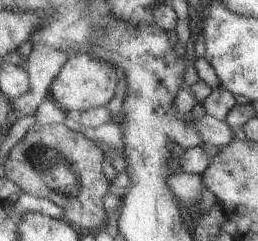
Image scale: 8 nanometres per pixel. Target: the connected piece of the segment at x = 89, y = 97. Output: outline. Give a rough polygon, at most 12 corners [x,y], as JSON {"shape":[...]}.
{"shape":[[75,53],[50,87],[75,116],[107,105],[121,73],[92,54]]}

